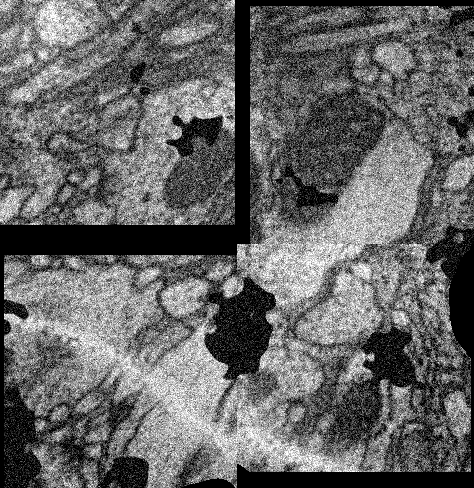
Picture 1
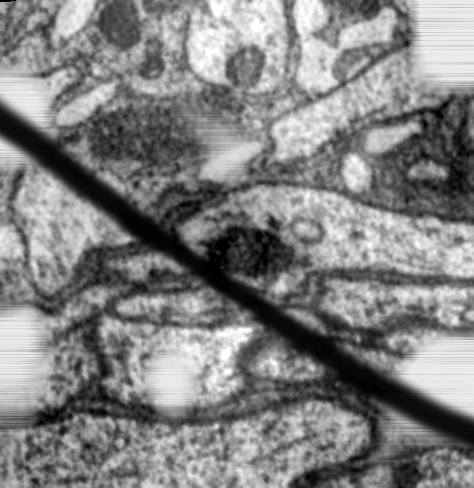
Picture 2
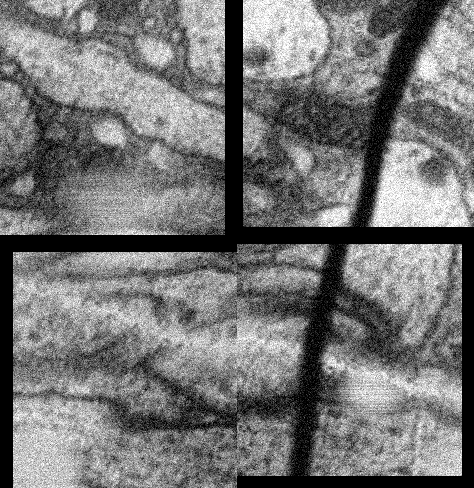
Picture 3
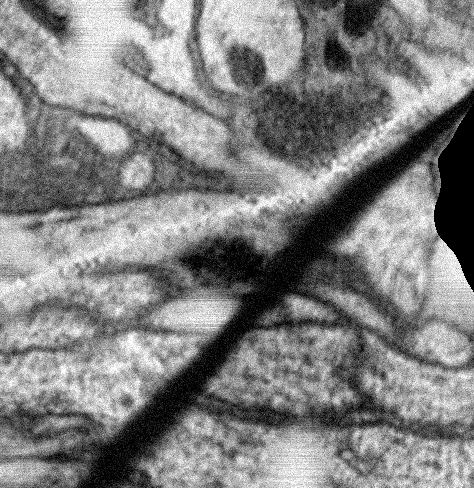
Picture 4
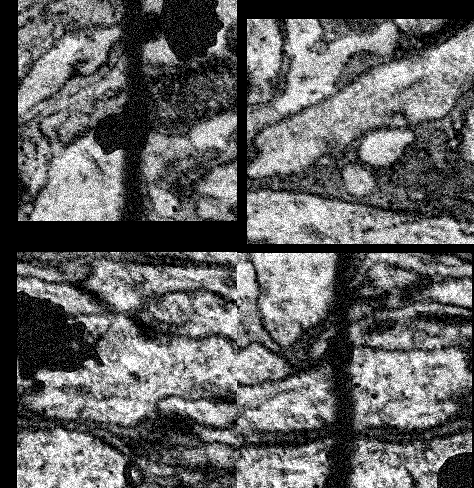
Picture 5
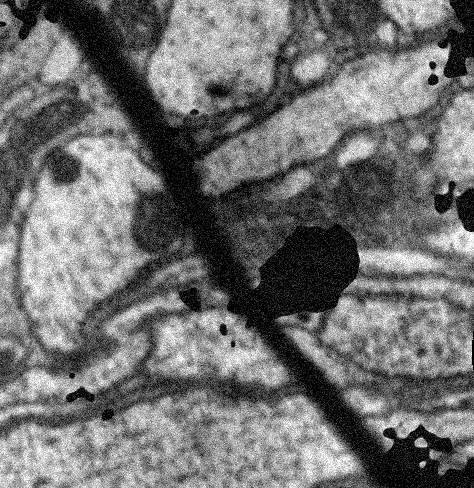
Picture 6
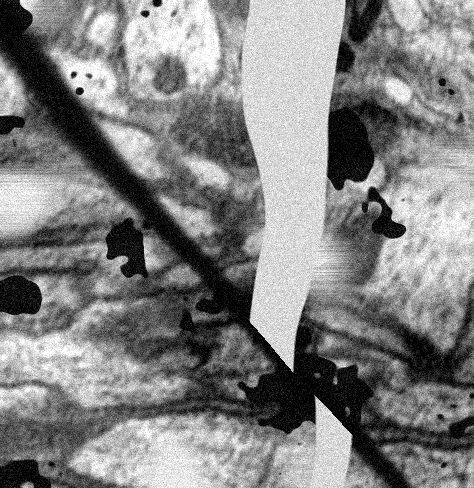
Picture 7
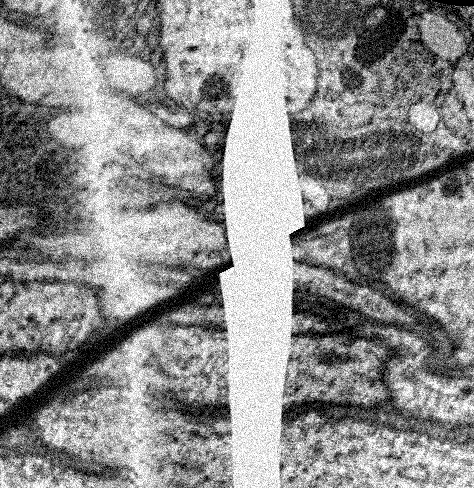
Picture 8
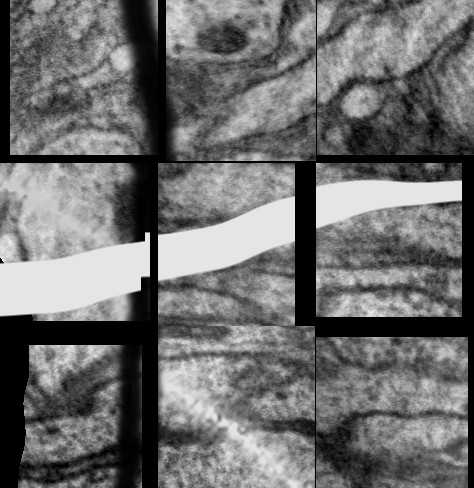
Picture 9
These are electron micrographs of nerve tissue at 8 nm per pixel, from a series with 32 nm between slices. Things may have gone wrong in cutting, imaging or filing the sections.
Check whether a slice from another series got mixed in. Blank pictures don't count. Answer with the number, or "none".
1

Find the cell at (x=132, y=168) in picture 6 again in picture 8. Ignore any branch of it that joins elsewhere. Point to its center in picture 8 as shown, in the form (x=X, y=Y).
(x=423, y=237)

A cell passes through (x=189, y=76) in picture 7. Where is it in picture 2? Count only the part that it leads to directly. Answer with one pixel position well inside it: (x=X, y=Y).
(x=239, y=35)

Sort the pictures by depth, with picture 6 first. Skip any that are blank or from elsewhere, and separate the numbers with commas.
6, 3, 8, 9, 7, 5, 4, 2

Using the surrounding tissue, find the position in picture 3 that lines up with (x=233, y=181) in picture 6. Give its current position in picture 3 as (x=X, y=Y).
(x=220, y=153)

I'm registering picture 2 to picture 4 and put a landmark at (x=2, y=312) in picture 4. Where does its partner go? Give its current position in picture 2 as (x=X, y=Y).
(x=463, y=323)

